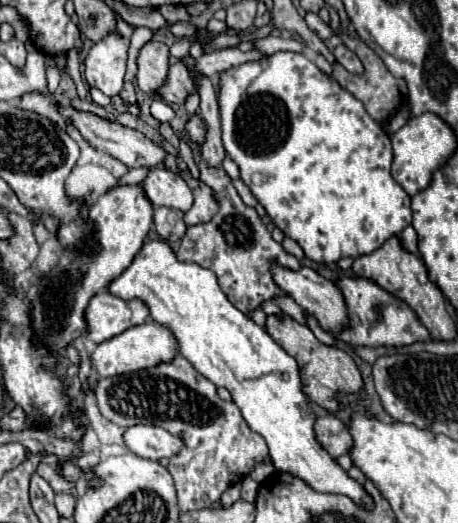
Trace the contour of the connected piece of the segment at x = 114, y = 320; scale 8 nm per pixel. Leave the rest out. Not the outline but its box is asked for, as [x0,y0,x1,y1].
[83,288,150,356]

